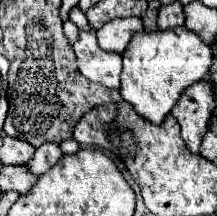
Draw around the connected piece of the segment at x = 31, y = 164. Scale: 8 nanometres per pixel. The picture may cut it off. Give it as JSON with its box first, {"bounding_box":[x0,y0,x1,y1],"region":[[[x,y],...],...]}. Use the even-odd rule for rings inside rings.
{"bounding_box":[25,142,63,176],"region":[[[47,142],[47,144],[43,144],[41,148],[35,150],[33,158],[31,158],[25,166],[27,166],[27,170],[29,170],[31,174],[41,176],[41,174],[45,174],[61,156],[63,156],[63,152],[61,152],[59,144],[49,144],[49,142]]]}

